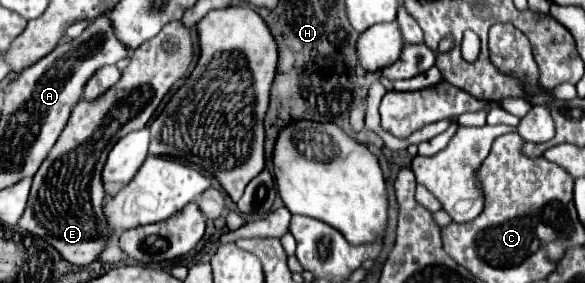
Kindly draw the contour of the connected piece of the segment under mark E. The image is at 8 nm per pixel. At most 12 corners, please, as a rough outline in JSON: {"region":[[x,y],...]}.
{"region":[[171,21],[113,89],[81,101],[33,177],[19,227],[69,263],[97,261],[109,149],[189,75]]}

